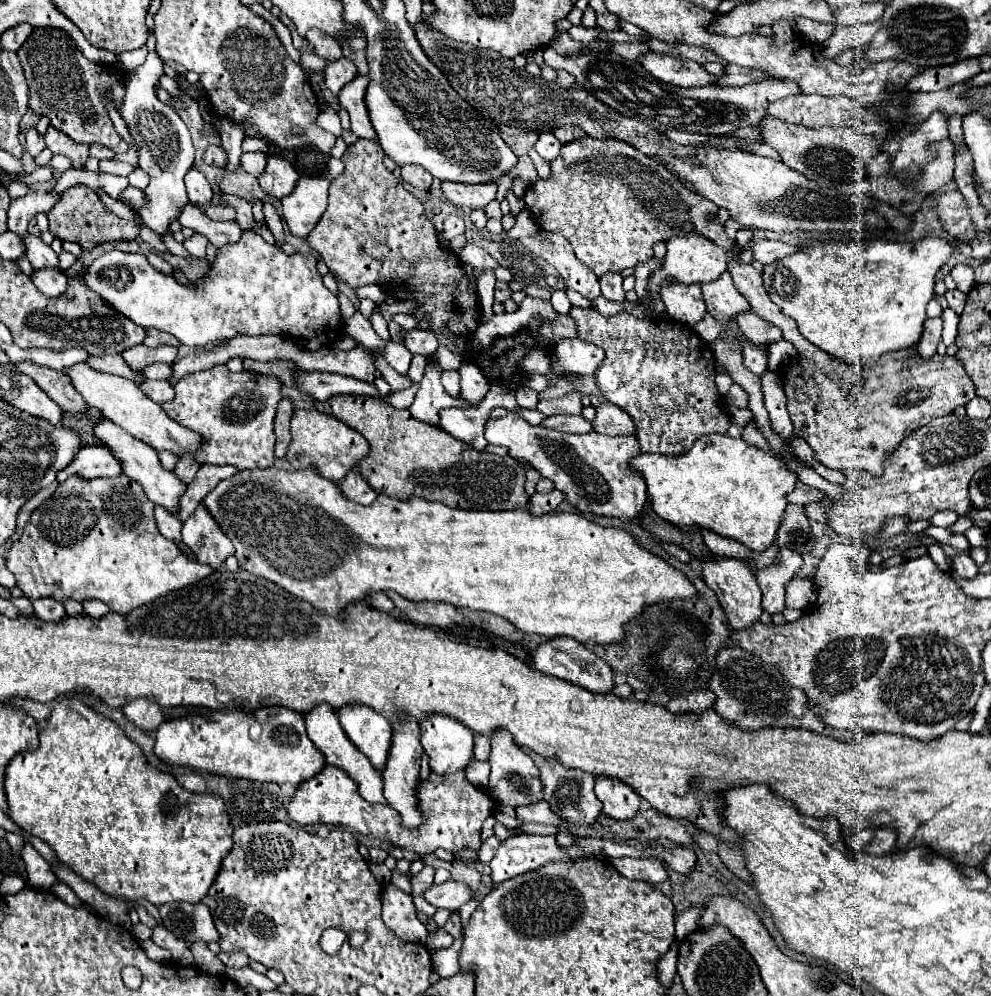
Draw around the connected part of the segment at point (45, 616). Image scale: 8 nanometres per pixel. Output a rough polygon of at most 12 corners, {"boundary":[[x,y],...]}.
{"boundary":[[44,598],[32,602],[36,616],[56,622],[68,616],[62,602]]}

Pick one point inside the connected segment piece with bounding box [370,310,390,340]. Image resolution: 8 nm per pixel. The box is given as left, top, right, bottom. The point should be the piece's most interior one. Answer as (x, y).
(379, 324)

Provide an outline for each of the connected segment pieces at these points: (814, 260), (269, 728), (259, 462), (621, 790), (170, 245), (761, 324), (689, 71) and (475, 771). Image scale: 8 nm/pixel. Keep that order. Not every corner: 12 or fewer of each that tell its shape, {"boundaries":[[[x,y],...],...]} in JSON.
{"boundaries":[[[812,242],[764,266],[800,334],[862,370],[920,340],[952,246]],[[214,710],[166,720],[154,754],[292,784],[324,766],[304,716]],[[224,364],[162,408],[202,464],[274,466],[280,382]],[[596,778],[594,792],[608,818],[628,820],[638,794],[618,778]],[[172,236],[164,238],[164,244],[172,254],[190,258],[184,244],[176,242]],[[754,312],[738,314],[738,328],[752,344],[770,346],[782,332]],[[662,54],[640,62],[674,86],[710,86],[718,78],[702,64]],[[472,760],[466,780],[478,788],[488,786],[490,764]]]}

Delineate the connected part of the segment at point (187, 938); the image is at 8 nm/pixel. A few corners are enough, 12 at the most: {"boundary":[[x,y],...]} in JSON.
{"boundary":[[202,902],[162,904],[162,926],[186,944],[220,938]]}

